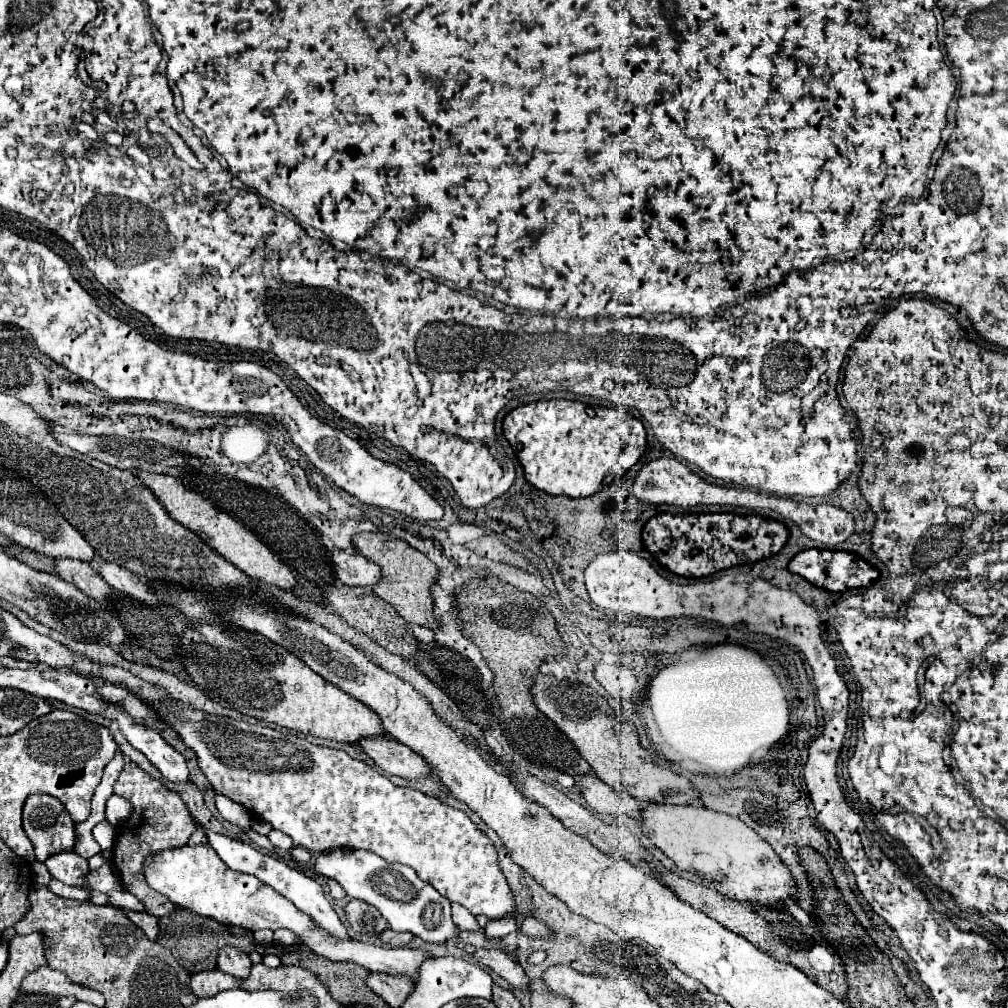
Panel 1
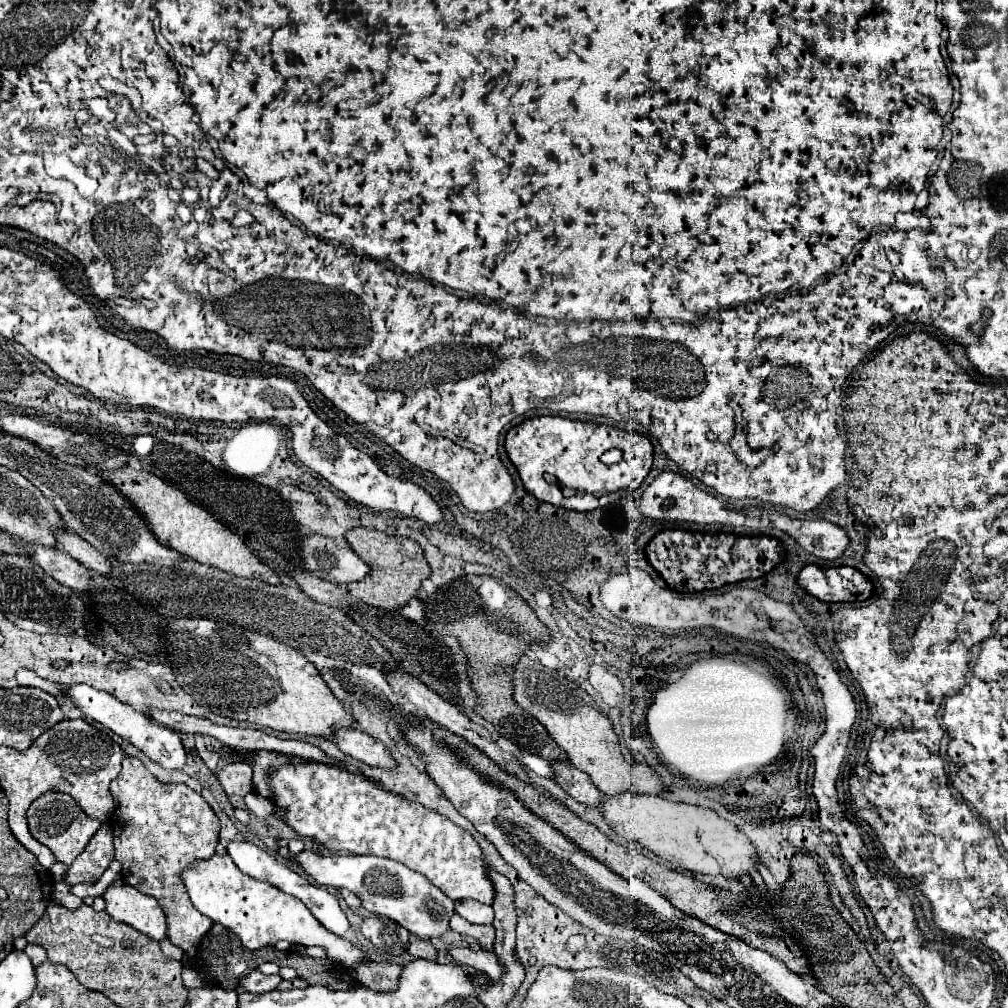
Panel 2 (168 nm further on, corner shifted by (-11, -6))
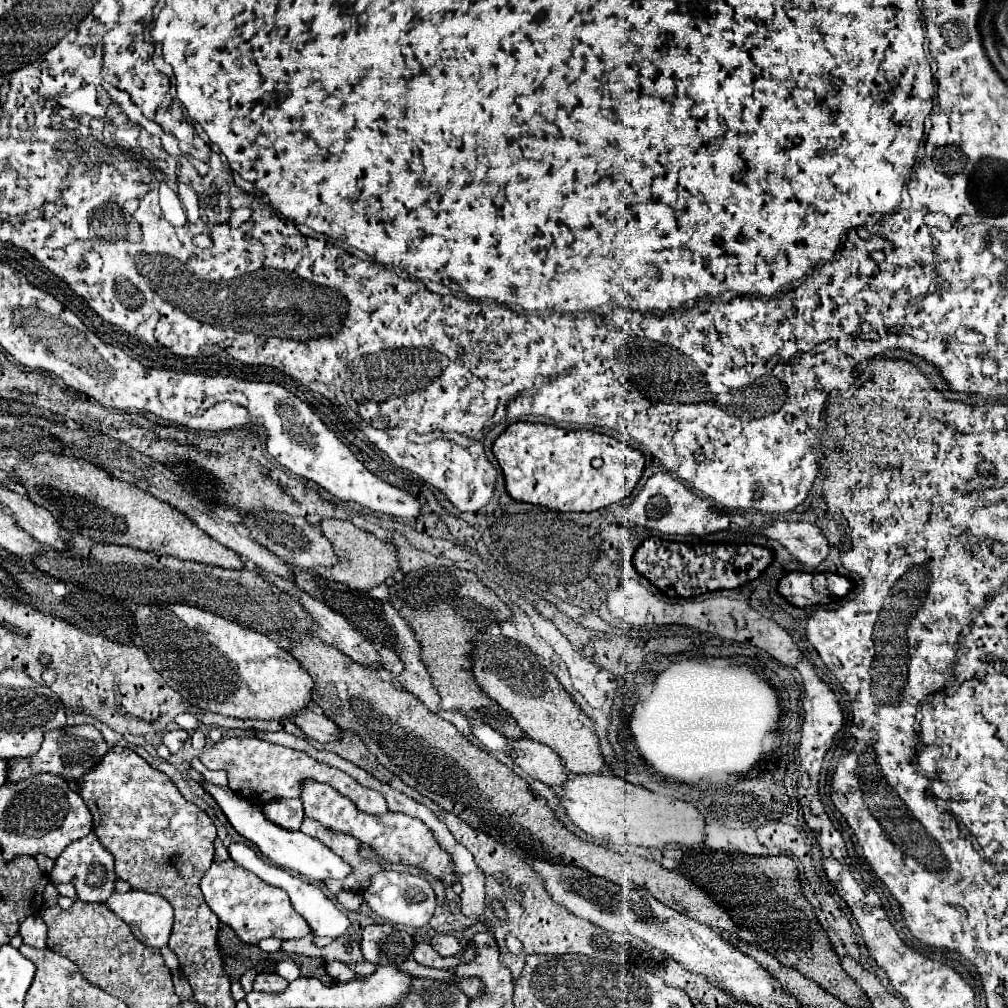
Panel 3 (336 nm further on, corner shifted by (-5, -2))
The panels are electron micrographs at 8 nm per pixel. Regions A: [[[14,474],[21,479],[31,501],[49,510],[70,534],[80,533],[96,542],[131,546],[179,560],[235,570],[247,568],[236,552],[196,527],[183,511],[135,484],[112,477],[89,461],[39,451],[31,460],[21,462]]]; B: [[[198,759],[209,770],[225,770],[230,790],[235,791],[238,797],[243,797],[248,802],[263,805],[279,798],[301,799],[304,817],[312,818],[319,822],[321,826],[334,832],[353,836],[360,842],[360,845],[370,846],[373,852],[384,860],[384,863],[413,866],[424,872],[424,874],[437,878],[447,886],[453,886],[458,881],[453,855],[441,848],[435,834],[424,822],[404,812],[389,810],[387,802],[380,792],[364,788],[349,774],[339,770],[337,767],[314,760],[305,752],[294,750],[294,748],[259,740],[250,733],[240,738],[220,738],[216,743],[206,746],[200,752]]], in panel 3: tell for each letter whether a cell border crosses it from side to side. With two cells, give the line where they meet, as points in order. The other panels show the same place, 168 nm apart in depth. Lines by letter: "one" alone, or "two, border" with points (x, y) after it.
A: one
B: two, border (300, 798), (301, 783), (312, 778), (332, 785), (364, 812), (378, 814), (387, 810)

